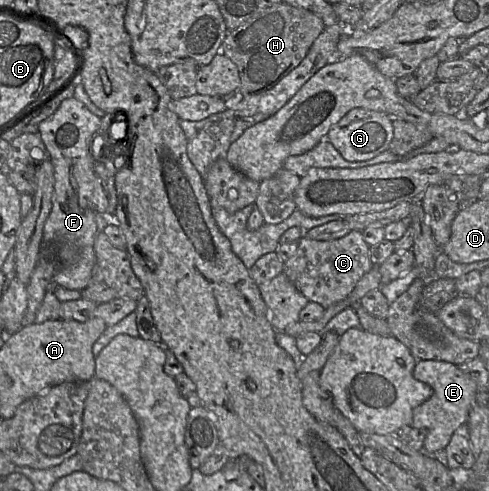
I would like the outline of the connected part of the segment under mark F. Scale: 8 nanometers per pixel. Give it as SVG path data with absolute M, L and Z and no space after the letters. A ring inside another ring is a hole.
M74 97L62 101L57 111L39 125L39 135L54 167L53 206L44 226L43 244L46 245L46 248L50 248L51 254L57 261L57 270L53 281L70 290L81 291L87 287L91 282L93 267L96 264L94 242L99 229L96 222L96 212L92 209L91 197L98 176L94 171L95 161L91 155L90 143L100 125L101 118L93 114Z

